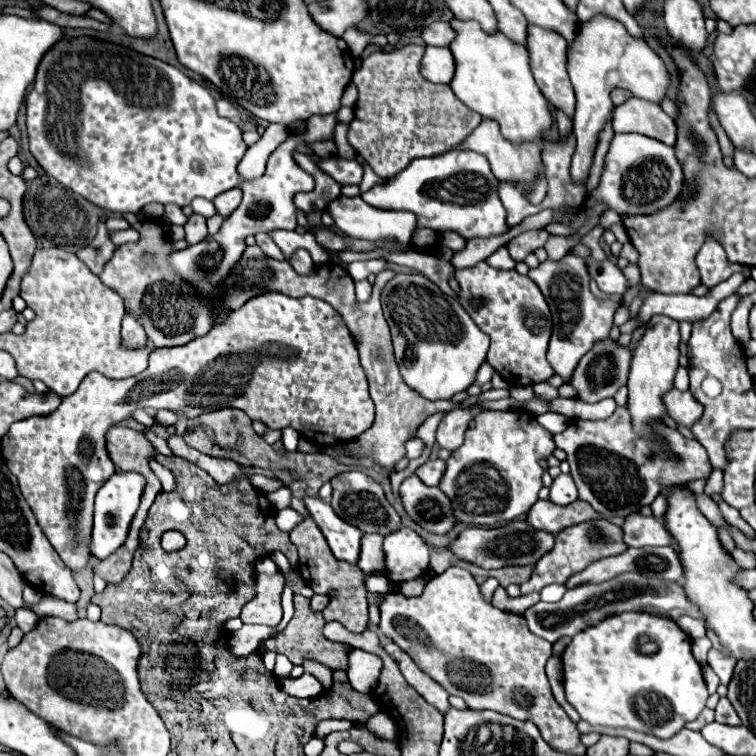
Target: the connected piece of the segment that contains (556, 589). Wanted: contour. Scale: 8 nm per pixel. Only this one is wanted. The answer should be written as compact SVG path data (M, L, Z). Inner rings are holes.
M548 585L540 591L540 597L542 597L542 601L554 603L554 601L560 601L564 597L564 593L566 593L566 585Z

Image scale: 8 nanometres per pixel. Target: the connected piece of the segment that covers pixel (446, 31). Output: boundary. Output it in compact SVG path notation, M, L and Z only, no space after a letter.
M430 23L428 27L424 27L424 31L420 33L420 37L424 39L426 45L438 45L438 47L446 47L454 37L456 33L452 31L450 23Z

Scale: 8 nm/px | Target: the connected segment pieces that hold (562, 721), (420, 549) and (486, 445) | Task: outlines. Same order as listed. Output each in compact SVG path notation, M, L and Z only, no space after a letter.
M450 567L442 575L436 575L434 579L430 579L430 583L426 585L420 597L404 597L400 593L388 593L384 601L380 601L378 627L388 639L394 641L394 643L386 643L384 649L398 663L404 679L440 713L444 713L450 707L448 703L448 693L450 693L450 695L462 697L470 709L492 709L496 713L502 713L514 719L532 721L540 729L542 737L550 743L550 747L558 751L572 753L572 755L586 753L586 747L580 743L580 731L576 729L576 723L570 721L566 711L556 703L550 691L550 683L546 681L544 665L552 655L552 643L536 637L524 623L522 615L506 613L486 603L478 589L478 583L466 569Z
M400 527L384 539L384 575L390 583L416 579L428 571L430 551L426 543L408 527Z
M524 409L482 411L476 425L466 431L464 443L448 457L440 489L450 497L454 517L468 525L494 525L528 513L542 489L542 459L550 457L556 445L534 415Z

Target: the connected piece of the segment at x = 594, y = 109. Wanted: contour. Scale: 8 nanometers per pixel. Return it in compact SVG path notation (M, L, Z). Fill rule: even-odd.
M594 15L588 23L580 23L576 39L572 41L572 47L568 47L568 75L576 93L574 135L578 139L570 173L576 183L584 183L592 167L598 133L610 113L610 91L622 87L635 97L660 103L660 99L666 97L670 77L662 59L646 45L644 39L630 35L620 21L604 15Z

